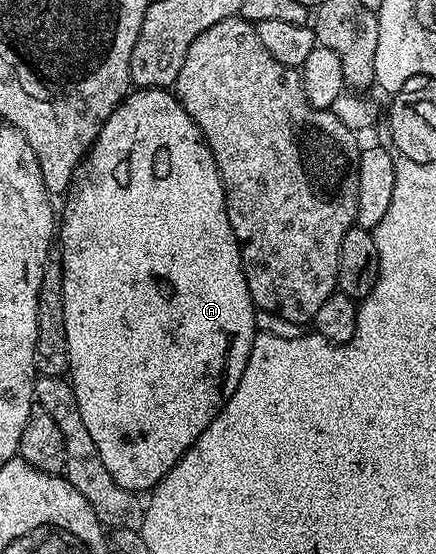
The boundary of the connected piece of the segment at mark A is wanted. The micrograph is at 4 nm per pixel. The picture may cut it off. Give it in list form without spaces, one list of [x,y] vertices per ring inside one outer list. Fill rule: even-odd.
[[[140,88],[124,96],[123,101],[113,110],[113,114],[109,115],[105,126],[101,127],[101,134],[96,138],[95,144],[88,148],[86,157],[80,161],[65,200],[67,200],[67,205],[61,208],[61,219],[57,224],[57,243],[63,252],[63,313],[65,314],[65,342],[67,343],[69,379],[77,394],[77,406],[81,410],[81,418],[85,422],[85,427],[89,429],[93,443],[97,445],[97,454],[101,454],[101,462],[105,462],[105,470],[109,470],[109,474],[113,474],[113,482],[117,482],[117,486],[136,494],[143,494],[159,484],[161,478],[165,478],[165,474],[169,474],[173,470],[173,466],[179,464],[179,459],[186,456],[187,451],[195,446],[195,441],[202,437],[209,422],[213,418],[217,418],[217,414],[225,406],[225,402],[229,402],[233,390],[237,390],[237,382],[241,382],[241,373],[245,370],[245,362],[249,362],[249,350],[257,335],[255,327],[257,309],[255,303],[251,301],[249,286],[245,282],[239,243],[233,234],[233,226],[229,226],[227,191],[223,189],[223,179],[219,173],[215,155],[212,154],[211,147],[203,136],[203,131],[199,129],[197,122],[193,122],[193,118],[189,118],[189,114],[185,114],[185,110],[179,99],[175,97],[174,91],[165,88]]]

